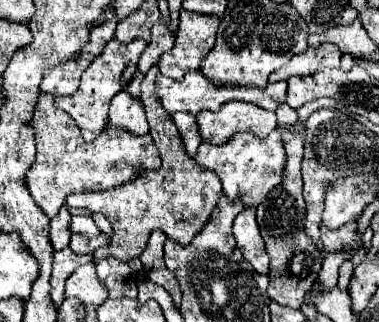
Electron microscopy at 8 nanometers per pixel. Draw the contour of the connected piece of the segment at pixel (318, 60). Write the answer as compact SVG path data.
M321 44L317 48L309 46L305 52L293 56L287 66L273 72L269 76L269 82L289 80L291 76L303 76L321 68L339 68L339 60L341 60L341 50L335 44Z

